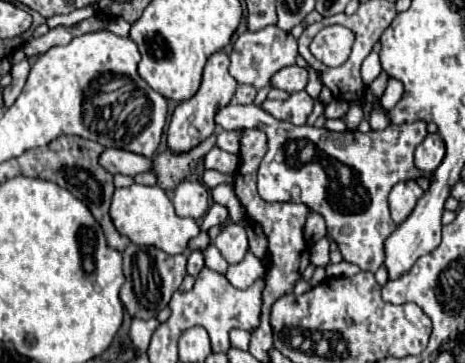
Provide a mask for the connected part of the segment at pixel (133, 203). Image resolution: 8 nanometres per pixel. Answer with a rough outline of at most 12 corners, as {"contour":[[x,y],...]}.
{"contour":[[160,186],[118,188],[110,216],[134,244],[188,252],[200,234]]}

